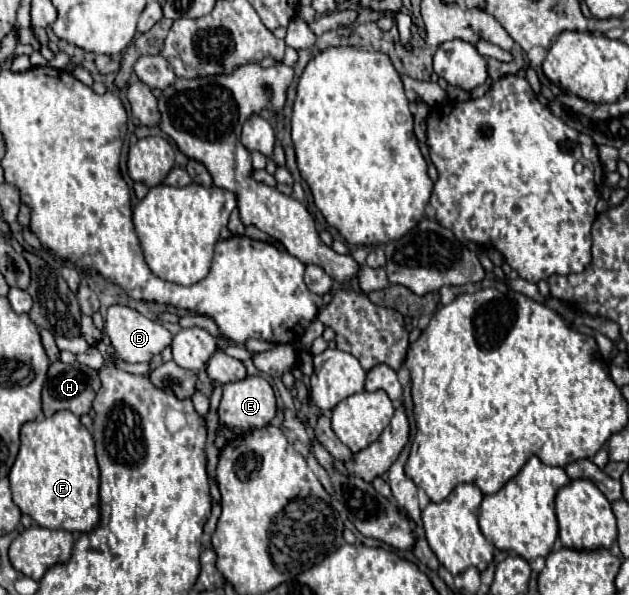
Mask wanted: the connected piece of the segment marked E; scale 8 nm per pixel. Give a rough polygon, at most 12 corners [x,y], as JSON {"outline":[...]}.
{"outline":[[262,376],[224,386],[224,426],[268,426],[276,396]]}

